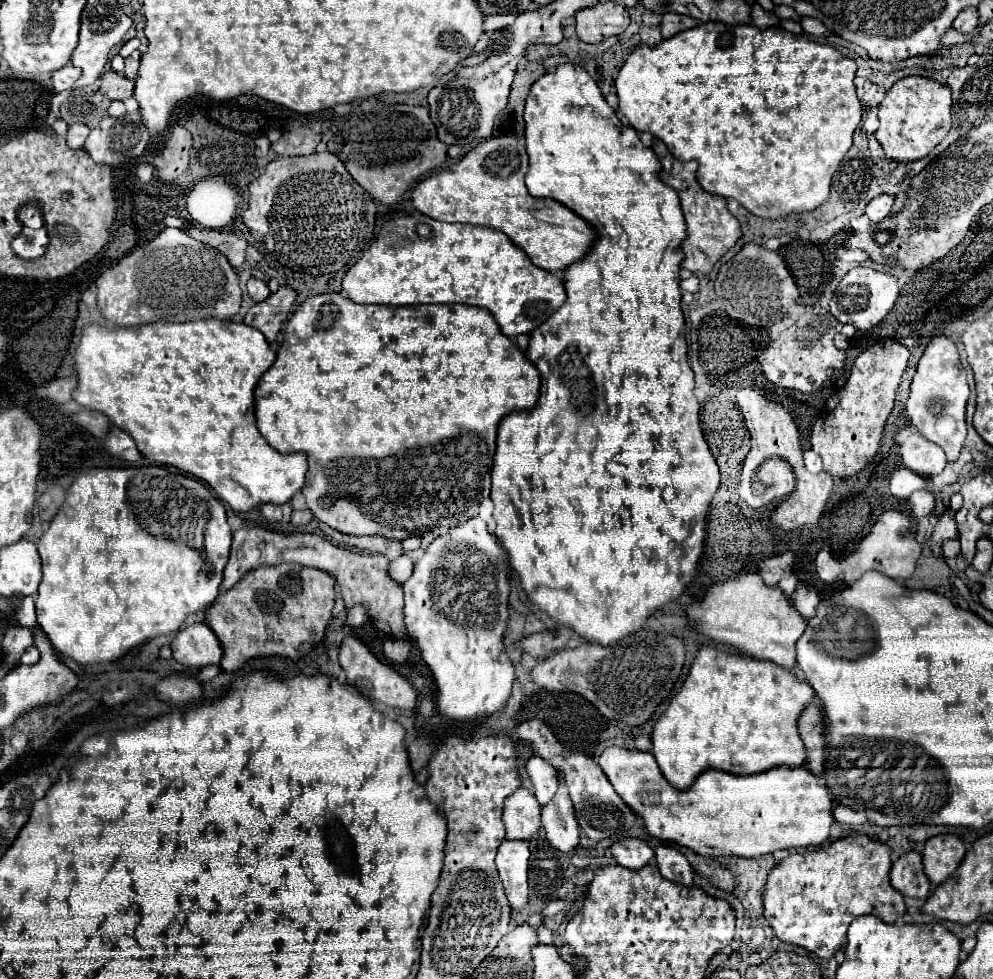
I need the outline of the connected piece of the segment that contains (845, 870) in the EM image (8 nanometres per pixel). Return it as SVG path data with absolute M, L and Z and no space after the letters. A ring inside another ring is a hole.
M849 831L847 837L827 847L807 847L807 851L789 855L773 867L763 891L765 917L781 941L829 959L847 943L847 927L857 915L877 915L885 923L895 923L905 913L903 895L917 899L929 897L931 883L921 859L921 853L909 851L891 867L891 849L887 845ZM889 869L895 889L889 883Z

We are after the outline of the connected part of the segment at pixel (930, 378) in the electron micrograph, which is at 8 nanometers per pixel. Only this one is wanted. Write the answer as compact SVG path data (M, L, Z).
M935 335L929 341L923 357L919 359L915 377L911 381L911 393L909 393L905 409L911 419L911 425L915 425L919 429L919 433L925 435L929 441L933 441L945 449L949 463L957 461L959 451L965 441L965 435L967 435L967 423L965 423L967 399L969 399L967 373L959 363L957 347L945 335Z

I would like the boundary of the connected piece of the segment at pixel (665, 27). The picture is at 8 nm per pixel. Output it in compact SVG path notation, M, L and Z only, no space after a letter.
M665 13L661 17L661 25L659 27L661 27L663 39L669 39L669 37L673 37L673 35L685 31L685 29L691 29L695 25L697 25L697 19L693 19L693 17L679 15L679 13Z

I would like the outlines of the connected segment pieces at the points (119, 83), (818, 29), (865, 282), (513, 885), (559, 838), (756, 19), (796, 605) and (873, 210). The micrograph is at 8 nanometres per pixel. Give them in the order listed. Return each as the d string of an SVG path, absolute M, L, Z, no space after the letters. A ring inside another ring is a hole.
M107 71L101 77L101 89L99 89L105 97L109 99L127 99L133 95L133 81L129 81L127 77L115 73L115 71ZM131 85L131 87L127 87Z
M801 17L801 27L803 27L805 33L817 35L817 37L829 35L829 29L827 29L821 21L817 21L817 19L813 19L813 17Z
M855 267L841 279L837 291L833 293L835 303L831 297L829 309L831 309L835 319L839 317L837 321L849 323L855 329L867 331L867 329L875 327L877 321L881 321L883 315L887 315L893 309L897 295L899 295L899 285L897 285L897 279L893 275L883 273L883 271L875 271L871 267Z
M503 841L497 849L497 871L503 881L509 907L521 911L527 905L527 861L529 861L529 843L527 841Z
M557 773L559 789L553 795L553 799L541 809L541 823L547 833L549 843L563 851L569 853L579 845L579 823L575 819L575 809L567 791L565 777Z
M759 3L751 5L751 25L759 27L759 29L767 29L767 27L777 25L777 23L779 23L779 19L775 17L775 13L765 11Z
M799 583L797 589L795 589L795 593L789 599L793 603L793 609L799 611L799 615L803 615L803 617L809 619L809 617L813 617L815 607L821 601L821 595L819 595L819 591L813 585Z
M879 195L867 205L865 215L869 217L871 223L879 223L881 219L885 219L889 215L891 207L893 207L893 197L891 195Z

